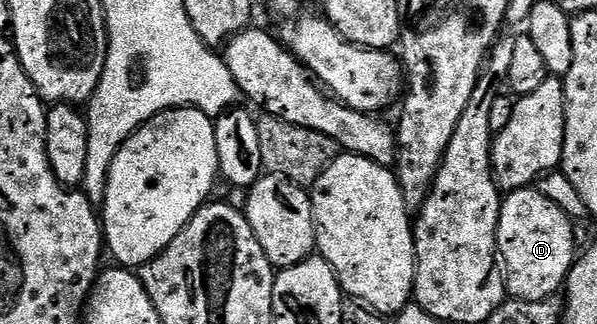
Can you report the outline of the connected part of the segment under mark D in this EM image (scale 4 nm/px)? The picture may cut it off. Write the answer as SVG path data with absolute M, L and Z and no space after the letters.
M536 189L512 191L503 198L498 222L498 254L509 298L544 301L563 290L576 258L573 225L571 216L565 215Z

